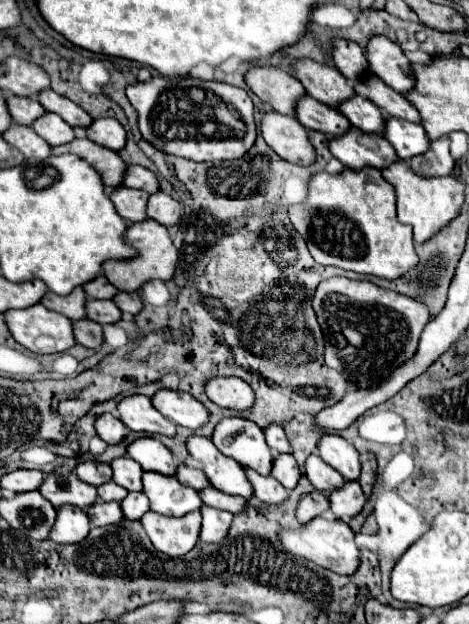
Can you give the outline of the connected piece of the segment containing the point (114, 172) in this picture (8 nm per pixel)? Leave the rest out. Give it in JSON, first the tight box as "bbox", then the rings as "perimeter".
{"bbox":[52,137,126,189],"perimeter":[[[76,137],[74,141],[52,149],[52,155],[62,155],[62,153],[74,153],[74,155],[86,159],[90,165],[94,165],[100,171],[102,181],[108,189],[116,189],[124,181],[126,163],[120,159],[120,155],[112,149],[92,143],[86,137]]]}

